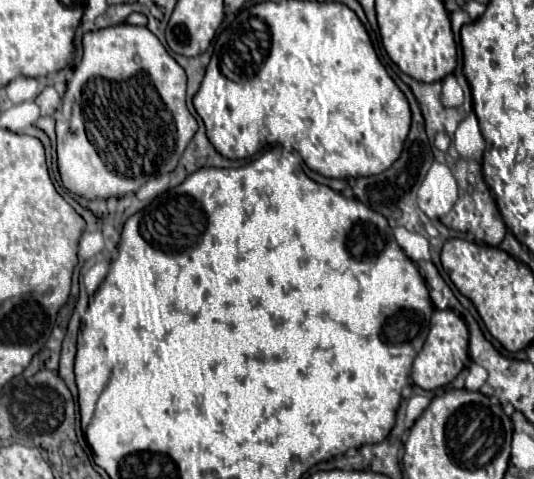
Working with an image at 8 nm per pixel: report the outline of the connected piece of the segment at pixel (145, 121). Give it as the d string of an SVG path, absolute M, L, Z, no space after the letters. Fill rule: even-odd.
M118 24L118 26L108 26L102 30L94 30L94 32L86 32L82 38L82 48L84 48L84 56L80 66L74 70L72 80L68 82L68 94L72 98L72 114L70 114L70 124L68 124L68 132L64 134L64 138L58 138L58 170L62 176L62 182L68 190L84 196L84 198L110 198L110 196L124 196L128 192L136 192L144 182L148 182L154 176L162 176L162 174L170 174L184 148L188 146L188 142L192 140L192 136L198 130L198 122L196 118L188 112L186 108L186 74L182 70L182 66L166 52L166 48L162 46L162 42L146 28L146 26L132 26L132 24Z

